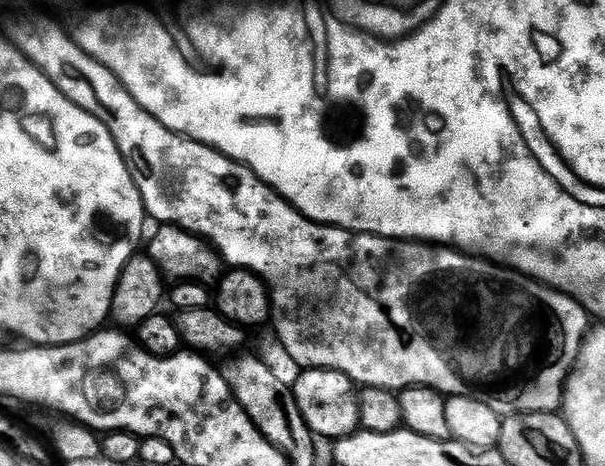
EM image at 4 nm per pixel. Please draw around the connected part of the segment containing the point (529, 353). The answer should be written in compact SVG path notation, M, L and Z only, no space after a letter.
M42 27L42 31L34 31L34 35L30 35L30 53L27 57L33 60L53 83L58 84L58 88L73 103L80 105L80 109L93 115L104 116L106 128L113 133L120 153L130 164L130 172L140 189L140 197L146 206L147 216L153 222L155 219L155 224L183 227L185 231L191 231L192 234L199 235L211 244L231 268L252 271L255 275L262 276L262 280L270 289L272 328L274 327L275 333L278 334L278 339L282 342L287 357L292 362L299 363L299 368L329 367L332 371L344 373L349 379L353 379L355 384L363 388L385 387L388 391L398 393L403 387L431 387L432 390L440 391L447 397L470 395L474 399L484 401L484 405L496 409L496 413L503 417L557 412L561 408L562 397L566 394L566 380L569 379L570 372L574 370L574 363L578 360L582 341L588 334L588 326L586 327L588 312L570 295L555 291L553 287L546 287L536 282L535 279L528 279L519 271L511 271L498 266L497 263L491 263L489 259L468 255L446 245L431 245L404 239L385 239L379 235L359 235L339 227L327 227L325 223L317 223L304 217L245 163L237 163L214 147L204 145L195 139L189 139L188 136L165 127L152 113L139 105L136 97L103 63L96 61L79 43L70 47L70 43L66 43L66 39L58 35L58 31L46 31L46 27Z

